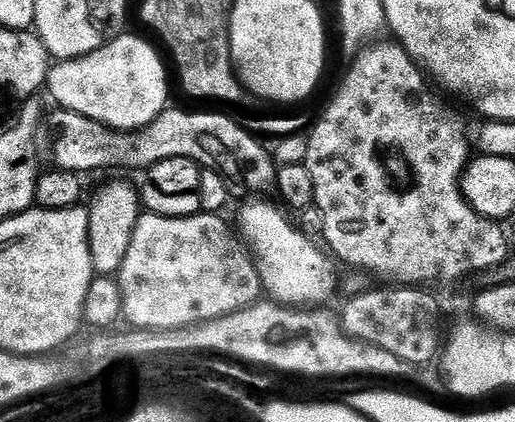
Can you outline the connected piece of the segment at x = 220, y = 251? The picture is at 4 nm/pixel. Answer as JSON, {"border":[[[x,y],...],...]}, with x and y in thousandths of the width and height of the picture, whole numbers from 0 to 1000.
{"border":[[[386,505],[355,519],[336,519],[317,509],[278,507],[270,517],[256,581],[237,621],[237,640],[225,659],[237,682],[237,742],[268,765],[297,768],[353,765],[359,756],[398,756],[400,749],[425,746],[447,737],[447,727],[495,725],[511,697],[513,680],[503,675],[505,633],[478,585],[454,559],[454,547],[423,509]]]}

